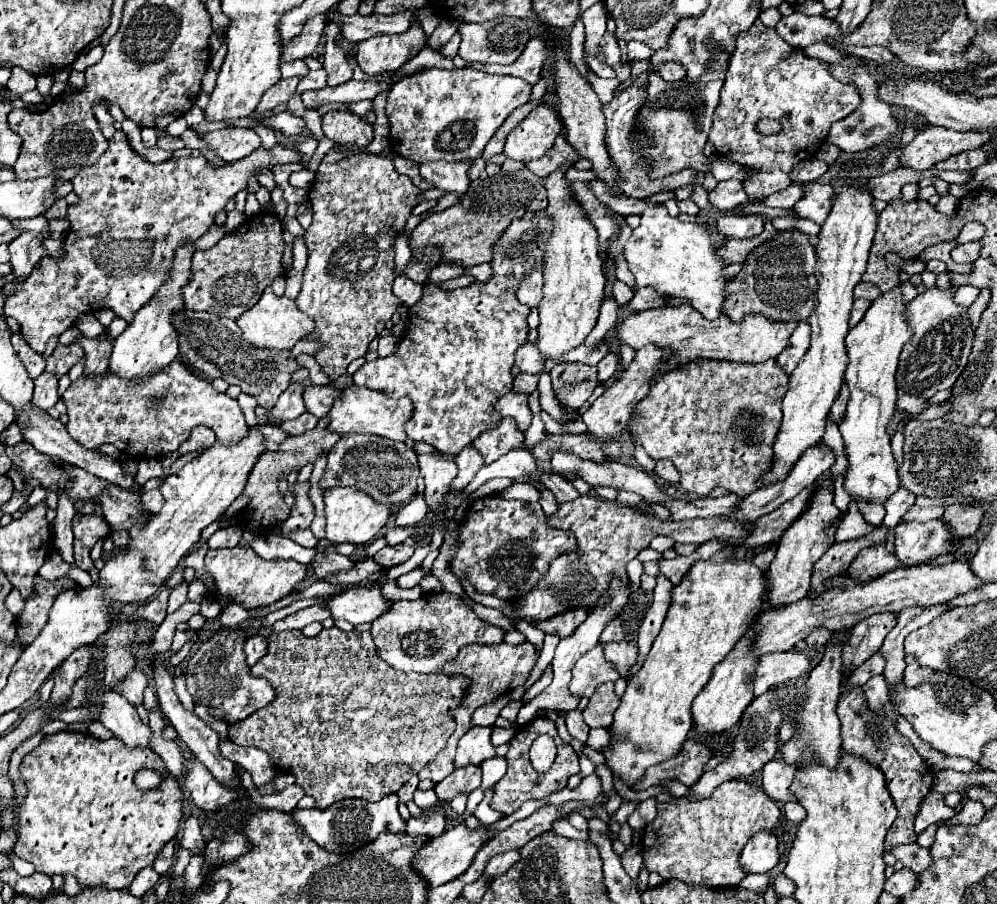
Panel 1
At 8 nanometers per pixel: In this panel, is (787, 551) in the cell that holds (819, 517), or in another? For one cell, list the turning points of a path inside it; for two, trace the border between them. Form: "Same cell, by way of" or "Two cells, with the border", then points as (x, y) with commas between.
Same cell, by way of (808, 540)

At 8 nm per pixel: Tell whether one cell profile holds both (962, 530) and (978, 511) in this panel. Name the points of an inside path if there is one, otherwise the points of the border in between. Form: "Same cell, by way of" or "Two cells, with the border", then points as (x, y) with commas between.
Same cell, by way of (971, 521)

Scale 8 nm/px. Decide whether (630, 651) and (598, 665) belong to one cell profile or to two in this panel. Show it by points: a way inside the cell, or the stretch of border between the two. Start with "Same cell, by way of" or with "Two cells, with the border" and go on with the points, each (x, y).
Two cells, with the border (601, 644), (603, 646), (604, 656), (611, 663), (615, 664), (615, 667), (618, 669), (618, 672), (623, 677)

